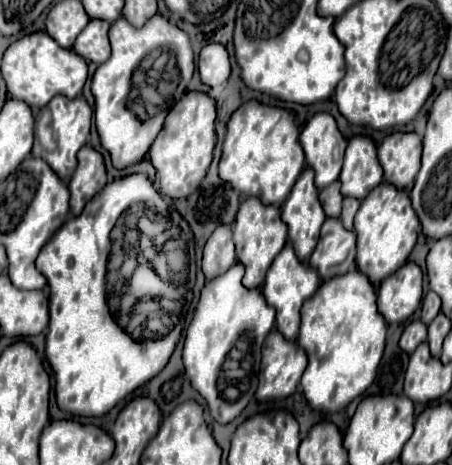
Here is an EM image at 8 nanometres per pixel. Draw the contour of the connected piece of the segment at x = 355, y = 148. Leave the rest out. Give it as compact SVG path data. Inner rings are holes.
M352 137L346 147L340 173L342 195L364 199L370 189L382 183L382 167L376 157L376 145L368 137Z

